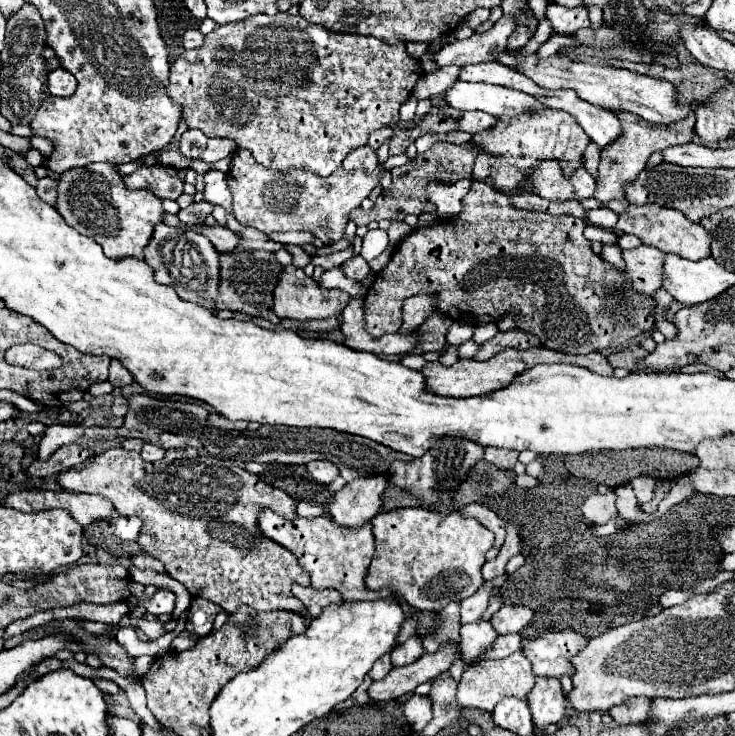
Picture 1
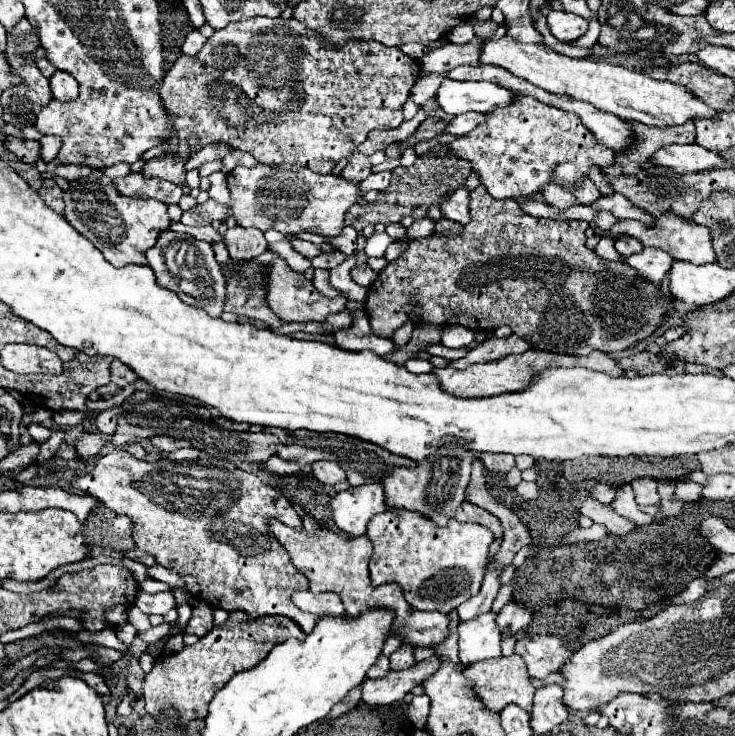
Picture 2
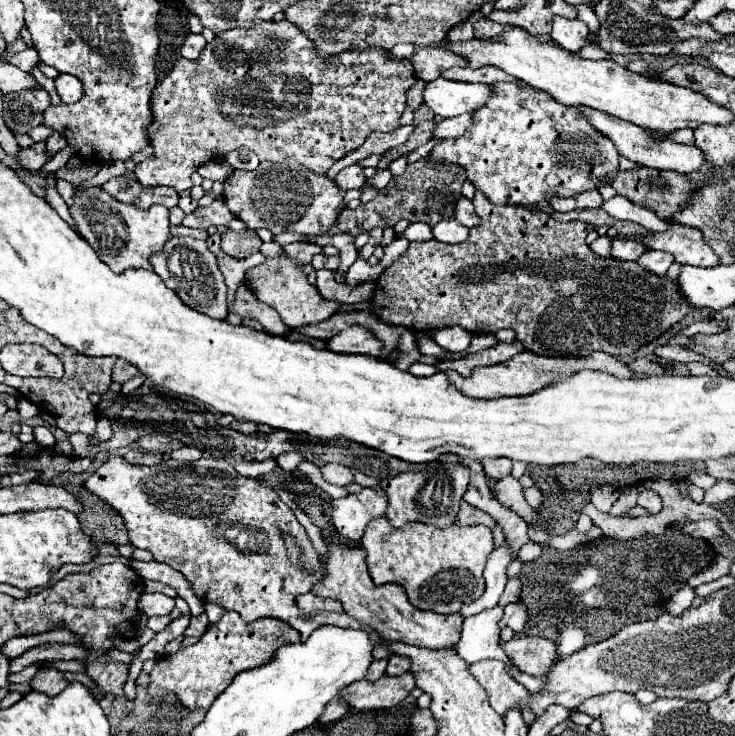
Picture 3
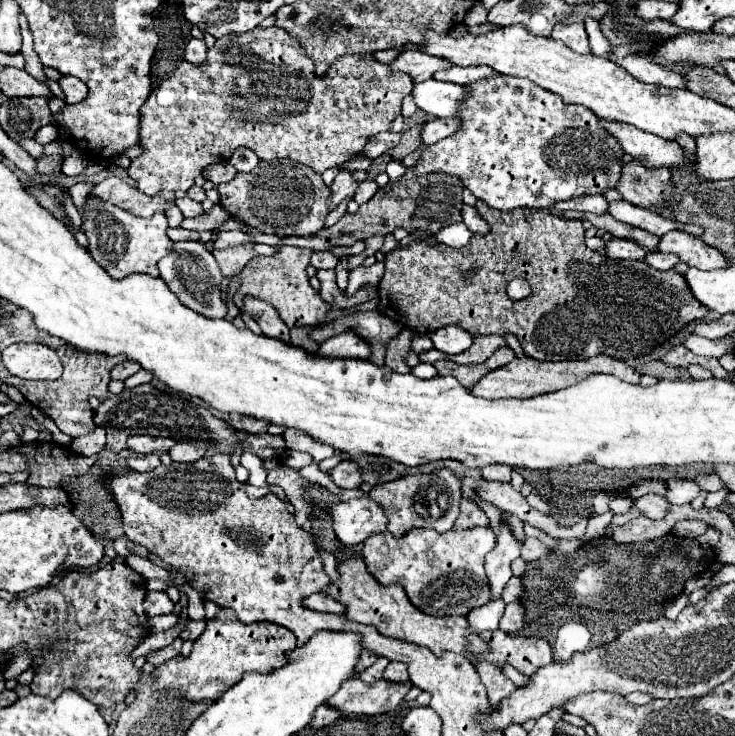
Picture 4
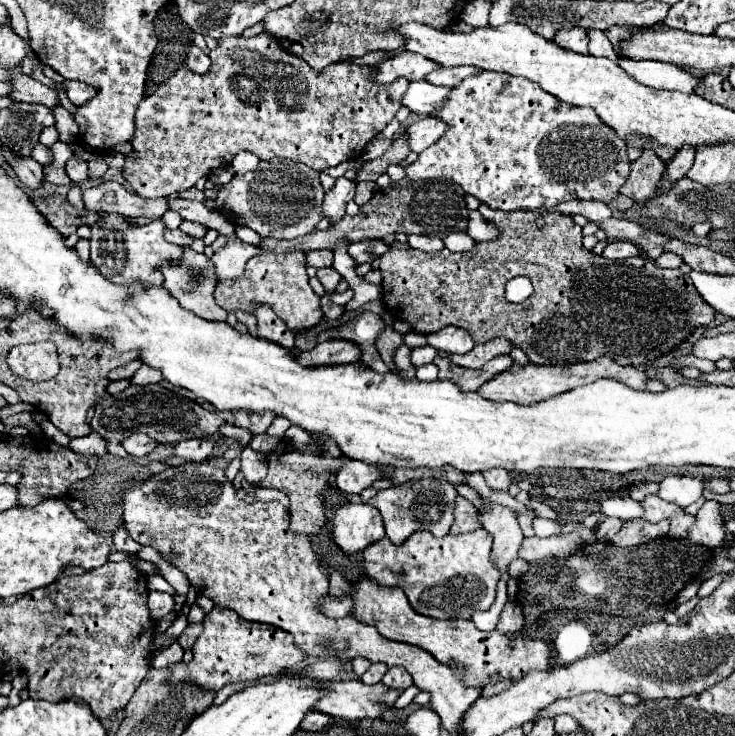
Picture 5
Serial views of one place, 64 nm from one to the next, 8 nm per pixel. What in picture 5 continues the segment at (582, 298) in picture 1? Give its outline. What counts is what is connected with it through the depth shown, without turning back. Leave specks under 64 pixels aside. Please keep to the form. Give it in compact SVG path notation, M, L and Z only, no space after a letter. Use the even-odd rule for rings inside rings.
M480 204L478 212L500 230L500 236L492 242L476 242L476 246L470 252L450 252L448 248L442 248L440 252L424 252L424 250L416 250L416 248L406 248L406 250L388 250L384 254L384 258L380 258L380 270L382 270L382 304L384 304L384 312L388 312L394 320L404 320L412 326L414 332L418 334L430 334L430 332L438 332L446 326L458 326L470 332L470 336L474 338L474 342L488 342L496 336L504 336L508 338L512 344L516 344L518 348L522 348L526 352L526 356L530 358L530 362L534 364L572 364L572 362L582 362L582 360L594 360L598 356L608 356L612 360L616 360L618 364L624 366L640 366L646 364L648 360L654 360L670 350L674 350L684 338L688 338L692 334L692 330L696 326L710 326L714 320L712 308L708 304L704 304L704 300L700 300L700 296L696 296L696 288L692 288L692 282L688 280L686 274L682 274L680 270L664 270L664 268L656 268L650 258L626 258L626 260L608 260L604 256L598 256L590 250L586 250L582 246L582 226L578 226L570 216L566 214L558 214L558 212L528 212L528 210L514 210L514 212L504 212L504 210L492 210L486 204ZM544 218L544 226L538 228L536 220ZM514 276L528 276L532 286L534 286L534 294L520 304L512 304L504 298L504 286L510 278Z

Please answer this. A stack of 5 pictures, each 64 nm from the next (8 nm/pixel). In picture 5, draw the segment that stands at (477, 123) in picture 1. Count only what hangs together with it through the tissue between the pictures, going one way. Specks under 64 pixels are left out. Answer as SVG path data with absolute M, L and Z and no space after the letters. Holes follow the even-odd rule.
M426 116L424 120L410 124L406 132L410 136L412 152L420 154L428 146L432 146L440 136L444 136L446 130L448 130L448 124L444 124L444 120L436 120L434 116Z

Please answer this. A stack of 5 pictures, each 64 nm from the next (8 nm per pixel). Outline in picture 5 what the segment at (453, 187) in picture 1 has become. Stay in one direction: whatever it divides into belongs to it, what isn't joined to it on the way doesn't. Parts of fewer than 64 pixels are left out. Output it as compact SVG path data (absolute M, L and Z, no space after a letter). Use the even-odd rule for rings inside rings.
M470 210L468 212L468 234L476 240L476 242L488 242L488 240L494 240L500 232L496 230L494 224L490 224L488 220L484 220L480 216L478 210Z

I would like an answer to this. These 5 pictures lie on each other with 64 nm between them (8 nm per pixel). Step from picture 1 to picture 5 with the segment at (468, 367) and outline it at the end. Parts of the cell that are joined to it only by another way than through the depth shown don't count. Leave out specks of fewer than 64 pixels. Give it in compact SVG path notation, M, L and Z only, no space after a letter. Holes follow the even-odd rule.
M600 356L596 360L590 362L576 362L576 364L558 364L558 366L540 366L540 364L526 364L526 366L518 366L512 364L508 370L500 372L498 376L494 376L492 380L488 380L478 394L482 398L488 400L496 400L496 402L518 402L518 404L532 404L536 400L546 400L548 396L556 396L560 392L568 392L580 384L590 384L592 380L598 378L614 378L620 380L624 384L628 384L630 388L638 388L644 390L644 382L648 380L648 376L636 368L636 366L622 366L616 364L614 360Z

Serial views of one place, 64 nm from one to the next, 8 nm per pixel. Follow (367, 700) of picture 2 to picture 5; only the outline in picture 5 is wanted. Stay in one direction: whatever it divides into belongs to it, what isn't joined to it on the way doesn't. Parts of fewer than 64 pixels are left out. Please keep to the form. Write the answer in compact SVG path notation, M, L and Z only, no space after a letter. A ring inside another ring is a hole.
M342 680L332 684L332 692L324 696L324 700L318 700L314 710L344 720L380 718L394 706L400 694L402 692L386 688L382 682L366 686L360 680Z

